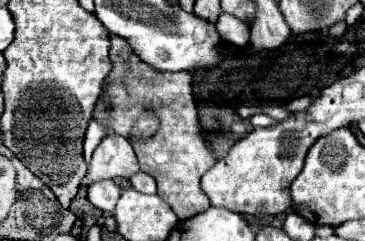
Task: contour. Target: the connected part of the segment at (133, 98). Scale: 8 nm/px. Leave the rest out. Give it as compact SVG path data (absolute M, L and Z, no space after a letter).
M111 35L109 57L113 69L103 83L103 91L109 95L111 109L107 115L105 107L97 105L93 117L101 121L105 119L111 131L125 137L129 135L129 127L133 127L133 119L137 119L137 115L145 107L153 107L153 111L157 111L157 117L161 119L161 131L157 131L157 135L149 139L149 143L137 143L135 155L139 159L141 171L157 181L157 195L169 203L169 207L175 211L179 221L191 219L193 215L207 211L211 203L201 189L201 177L217 163L217 157L207 147L201 135L197 107L191 93L191 73L183 71L183 73L161 75L159 71L145 67L145 63L141 63L141 59L137 59L137 55L129 51L129 45L115 35Z

